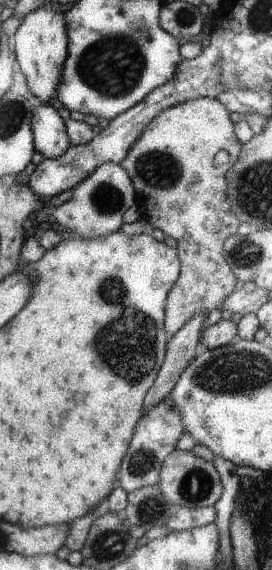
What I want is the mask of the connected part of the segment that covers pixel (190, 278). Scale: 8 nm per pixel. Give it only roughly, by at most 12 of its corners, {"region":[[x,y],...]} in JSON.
{"region":[[226,107],[161,110],[118,164],[176,242],[164,334],[234,291]]}

